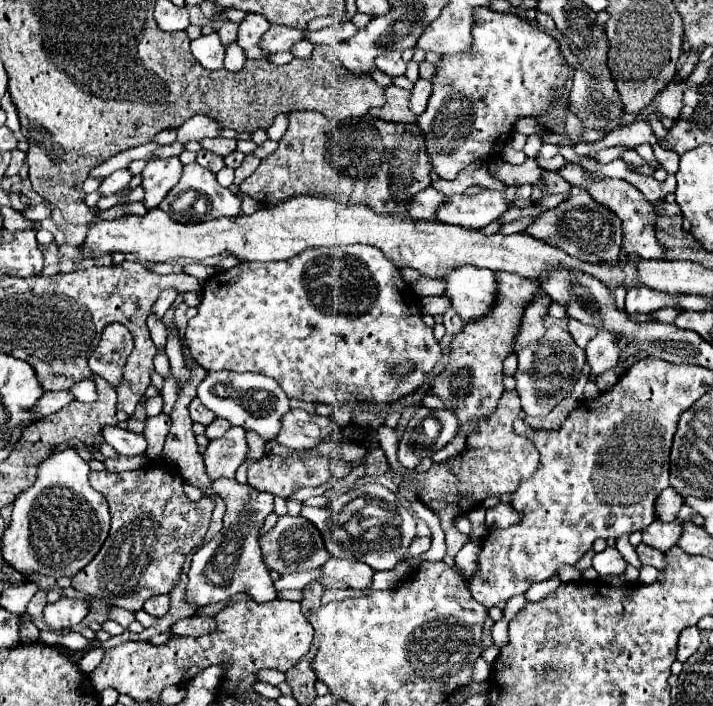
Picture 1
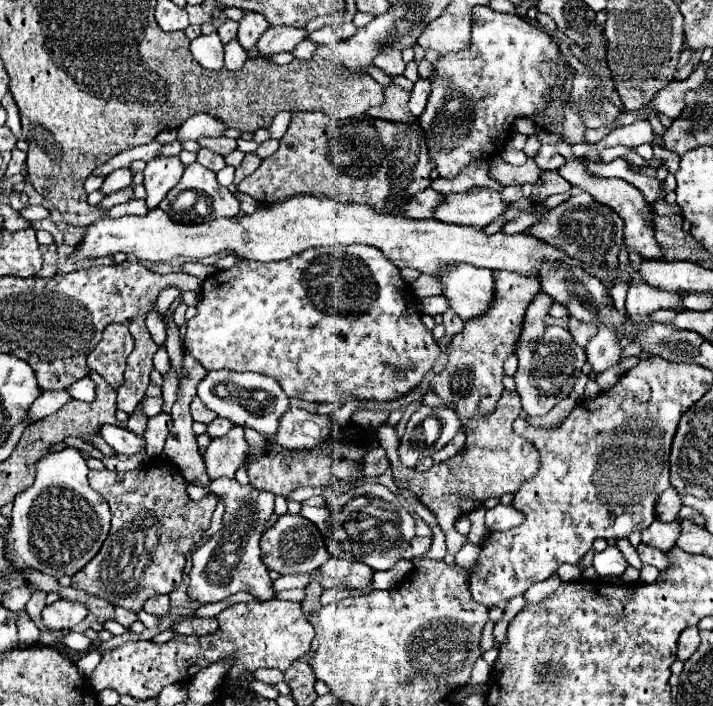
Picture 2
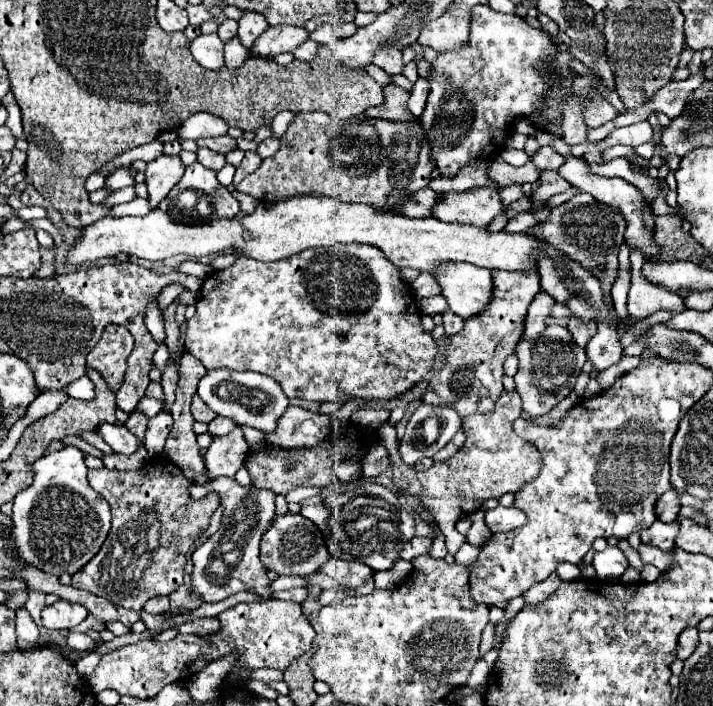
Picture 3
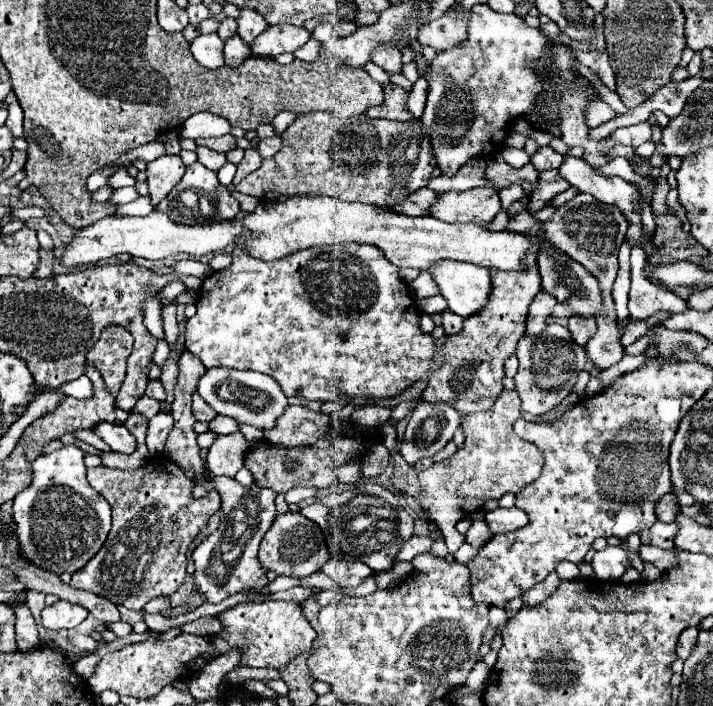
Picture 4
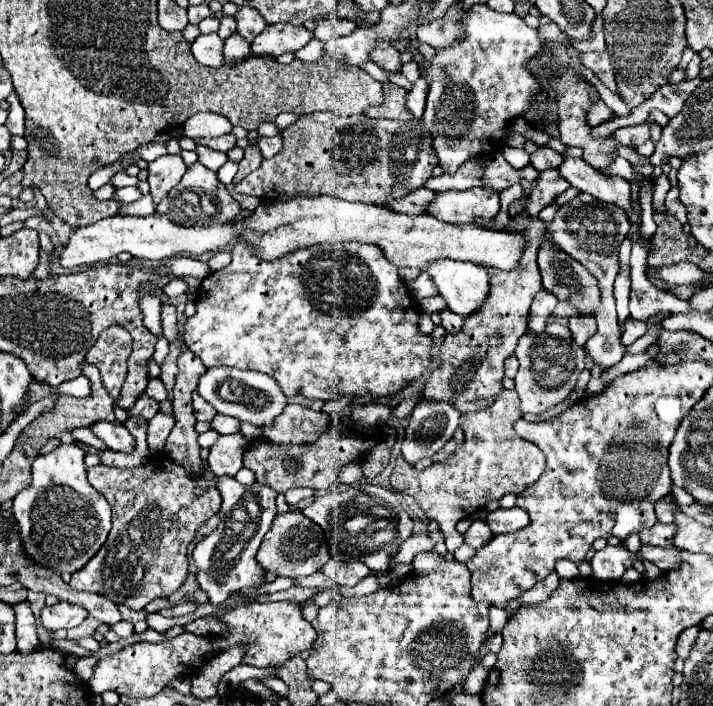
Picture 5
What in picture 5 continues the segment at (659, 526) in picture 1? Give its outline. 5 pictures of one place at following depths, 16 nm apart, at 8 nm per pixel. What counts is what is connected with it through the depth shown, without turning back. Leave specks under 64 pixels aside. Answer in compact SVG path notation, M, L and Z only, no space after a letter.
M656 522L650 530L640 532L640 540L642 544L652 544L652 546L660 546L660 548L672 548L672 540L676 534L676 524L662 524Z

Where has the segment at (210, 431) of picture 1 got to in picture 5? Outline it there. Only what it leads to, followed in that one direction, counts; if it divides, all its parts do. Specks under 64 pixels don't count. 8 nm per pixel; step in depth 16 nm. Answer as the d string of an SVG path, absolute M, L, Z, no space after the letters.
M218 414L218 416L210 422L210 430L218 432L218 434L232 434L232 432L238 432L238 430L240 430L240 422L238 422L236 418Z

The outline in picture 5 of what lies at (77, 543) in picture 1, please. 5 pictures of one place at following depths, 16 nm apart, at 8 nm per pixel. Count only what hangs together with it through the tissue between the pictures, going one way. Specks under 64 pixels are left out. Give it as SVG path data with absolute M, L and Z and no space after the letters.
M62 444L50 454L42 454L32 464L32 484L14 498L14 518L18 524L24 554L38 566L58 574L74 574L96 556L110 532L110 508L104 496L86 480L84 450Z

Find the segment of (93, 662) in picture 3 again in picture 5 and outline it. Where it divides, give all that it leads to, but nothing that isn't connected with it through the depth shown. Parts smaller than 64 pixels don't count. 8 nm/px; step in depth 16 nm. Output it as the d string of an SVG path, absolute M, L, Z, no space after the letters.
M84 656L84 658L80 658L80 660L76 662L74 672L76 672L76 676L78 676L80 680L86 682L86 680L92 676L96 664L98 664L98 658L96 658L96 656Z

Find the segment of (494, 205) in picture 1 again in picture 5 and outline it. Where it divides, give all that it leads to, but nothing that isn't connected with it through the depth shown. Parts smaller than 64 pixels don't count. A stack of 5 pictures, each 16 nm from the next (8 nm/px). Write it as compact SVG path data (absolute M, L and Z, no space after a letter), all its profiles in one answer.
M470 188L464 192L458 190L448 190L448 192L438 192L436 200L428 206L428 214L442 222L474 222L474 224L484 224L492 220L500 210L500 198L498 192L492 188Z

